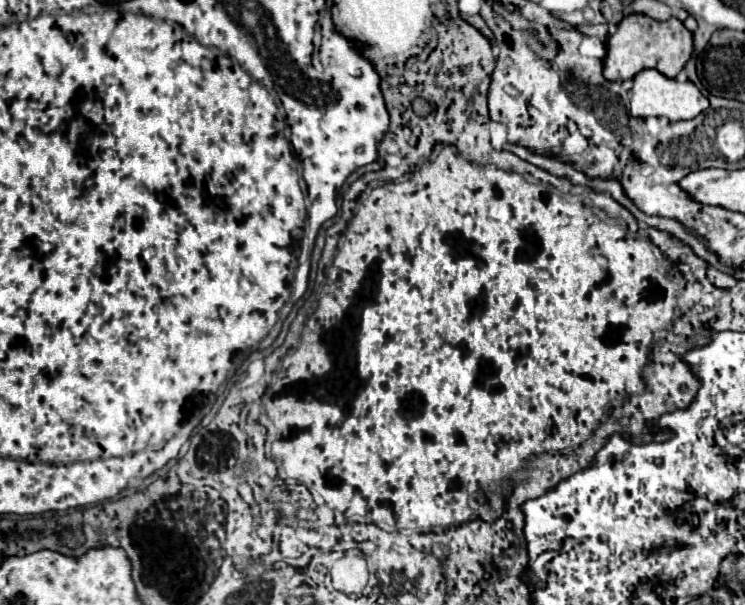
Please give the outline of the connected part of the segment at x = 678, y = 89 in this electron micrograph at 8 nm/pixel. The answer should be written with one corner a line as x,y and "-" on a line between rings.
644,70
634,76
632,96
630,96
630,112
636,118
650,118
650,116
664,116
672,122
678,120
692,120
700,112
708,108
708,100
700,94
700,90
692,82
676,82
672,78
662,76
656,70

